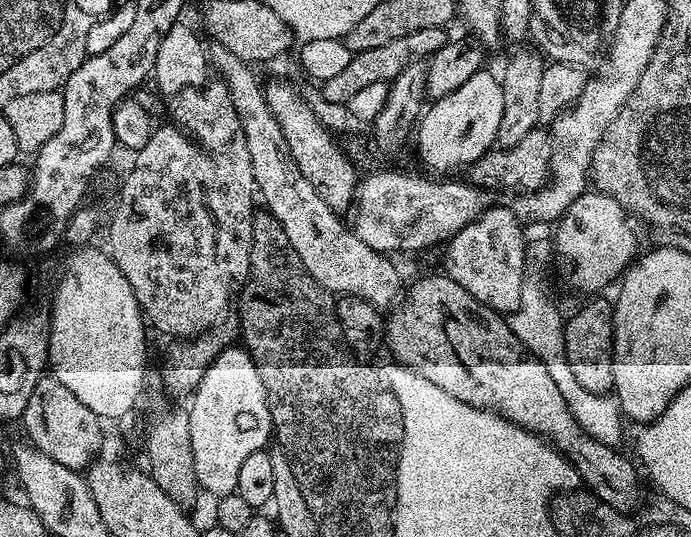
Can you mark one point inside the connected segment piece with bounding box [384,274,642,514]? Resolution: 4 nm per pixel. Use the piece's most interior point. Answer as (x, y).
(442, 332)

